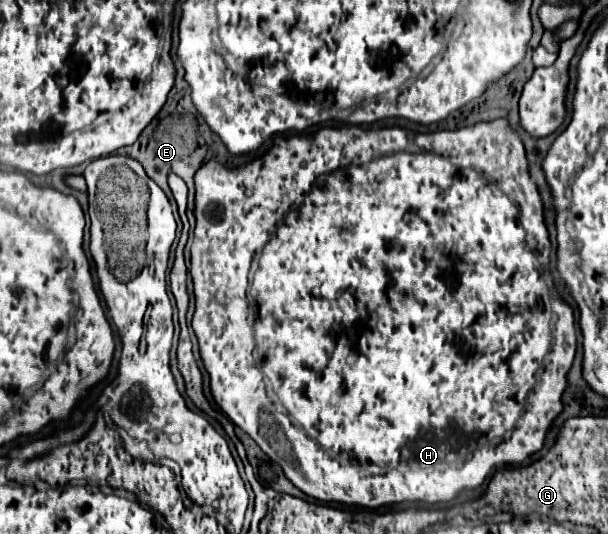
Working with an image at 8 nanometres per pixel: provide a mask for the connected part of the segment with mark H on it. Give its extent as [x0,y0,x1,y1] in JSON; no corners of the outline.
[190,119,576,509]

